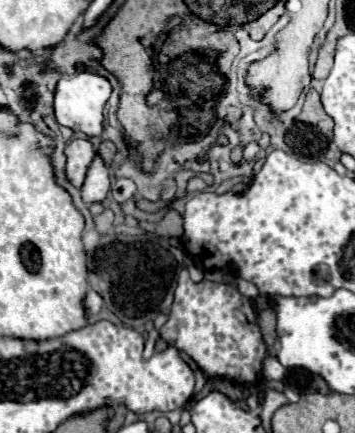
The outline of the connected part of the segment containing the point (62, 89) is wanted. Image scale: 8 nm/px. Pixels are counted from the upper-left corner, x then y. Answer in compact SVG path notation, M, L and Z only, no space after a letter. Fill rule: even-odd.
M77 71L73 77L61 77L55 89L55 117L61 125L71 127L75 131L81 131L89 137L101 135L103 131L103 105L109 99L111 87L103 77L89 75L85 71Z

